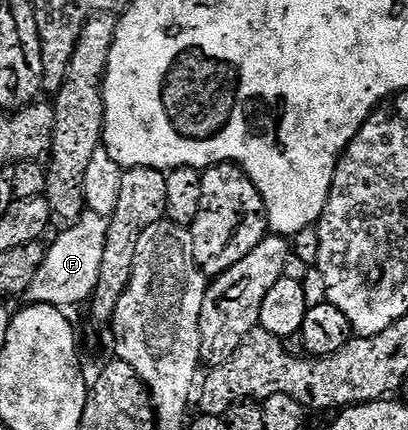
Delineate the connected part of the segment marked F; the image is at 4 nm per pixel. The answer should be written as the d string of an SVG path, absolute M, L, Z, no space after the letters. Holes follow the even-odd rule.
M82 215L72 227L60 231L50 246L46 247L44 260L34 272L25 296L30 303L68 308L77 302L88 301L99 282L103 239L107 231L106 219L100 215ZM91 237L95 244L91 244Z

